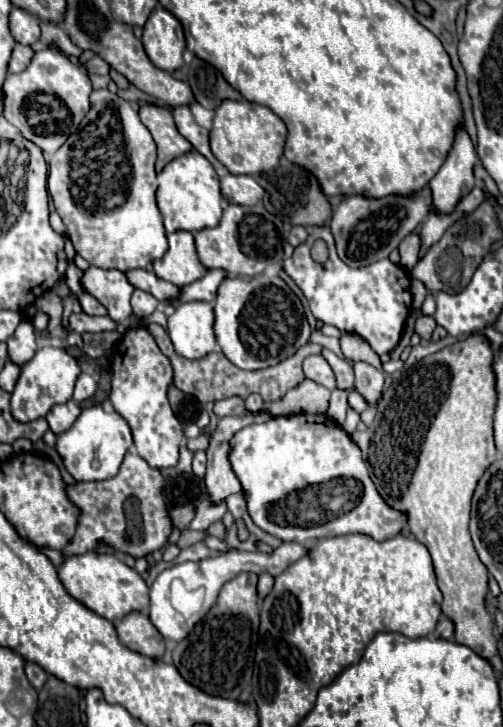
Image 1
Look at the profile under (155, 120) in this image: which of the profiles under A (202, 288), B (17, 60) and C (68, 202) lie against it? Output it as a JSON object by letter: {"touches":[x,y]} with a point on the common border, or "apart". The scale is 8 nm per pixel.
{"A":"apart","B":"apart","C":{"touches":[153,139]}}

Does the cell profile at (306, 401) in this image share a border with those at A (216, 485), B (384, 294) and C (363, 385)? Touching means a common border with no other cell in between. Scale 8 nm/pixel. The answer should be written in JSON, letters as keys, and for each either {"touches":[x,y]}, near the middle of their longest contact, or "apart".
{"A":{"touches":[268,412]},"B":"apart","C":"apart"}

